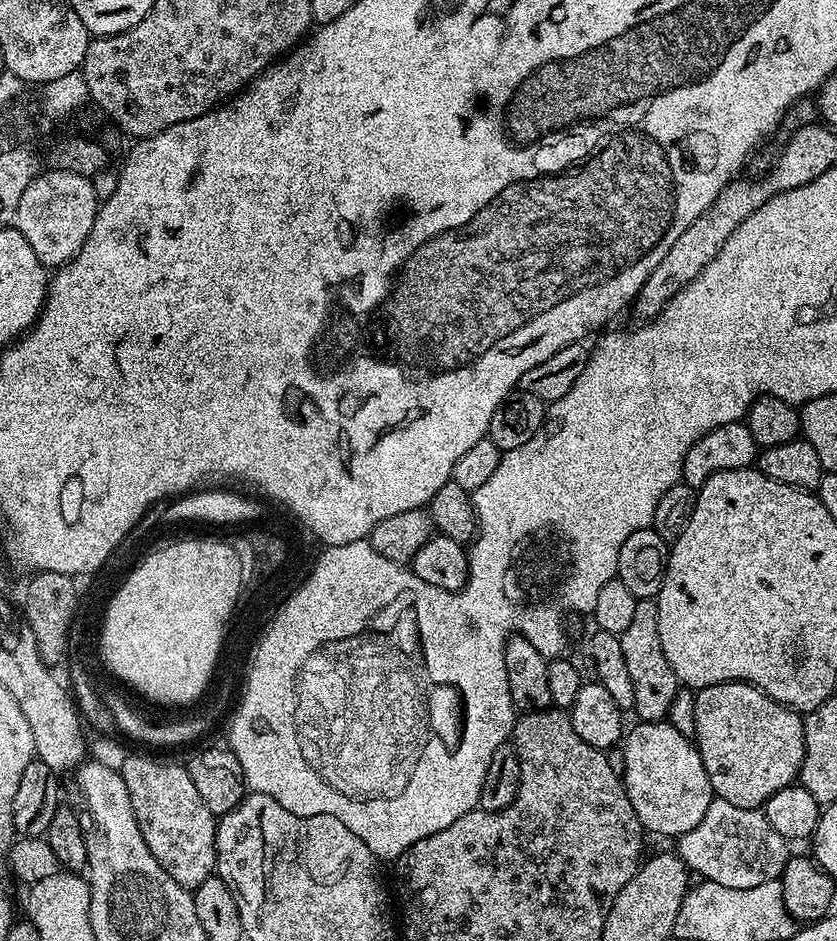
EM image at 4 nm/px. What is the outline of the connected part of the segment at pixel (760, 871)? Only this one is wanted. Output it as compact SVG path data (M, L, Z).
M719 798L712 799L706 814L702 814L702 822L698 822L698 826L694 826L694 830L685 836L679 837L678 844L678 855L684 860L689 873L696 875L697 872L697 877L734 890L750 890L750 886L762 886L762 882L779 880L790 855L789 841L784 840L782 834L770 826L770 822L766 822L763 811L730 806L730 802Z

